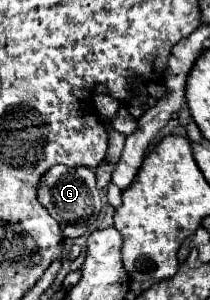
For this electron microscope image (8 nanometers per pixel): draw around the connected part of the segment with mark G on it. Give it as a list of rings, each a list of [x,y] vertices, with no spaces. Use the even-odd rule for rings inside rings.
[[[53,165],[39,183],[39,201],[47,207],[51,217],[61,225],[63,237],[77,239],[89,233],[95,217],[101,209],[99,189],[95,183],[95,171],[91,167],[65,167]]]

